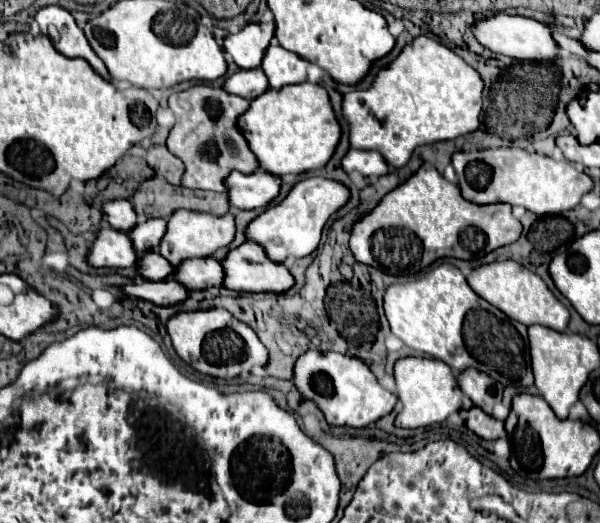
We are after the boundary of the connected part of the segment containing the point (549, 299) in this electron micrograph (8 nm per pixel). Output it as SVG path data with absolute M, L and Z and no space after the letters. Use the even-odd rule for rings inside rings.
M512 260L492 262L492 264L476 268L468 276L468 284L476 294L480 294L480 298L490 302L498 310L502 310L508 318L522 322L524 326L540 324L540 326L548 326L556 332L564 332L568 328L570 312L566 310L566 306L548 290L548 286L544 284L544 280L540 276L536 276L534 272L528 272L528 268L524 268Z

